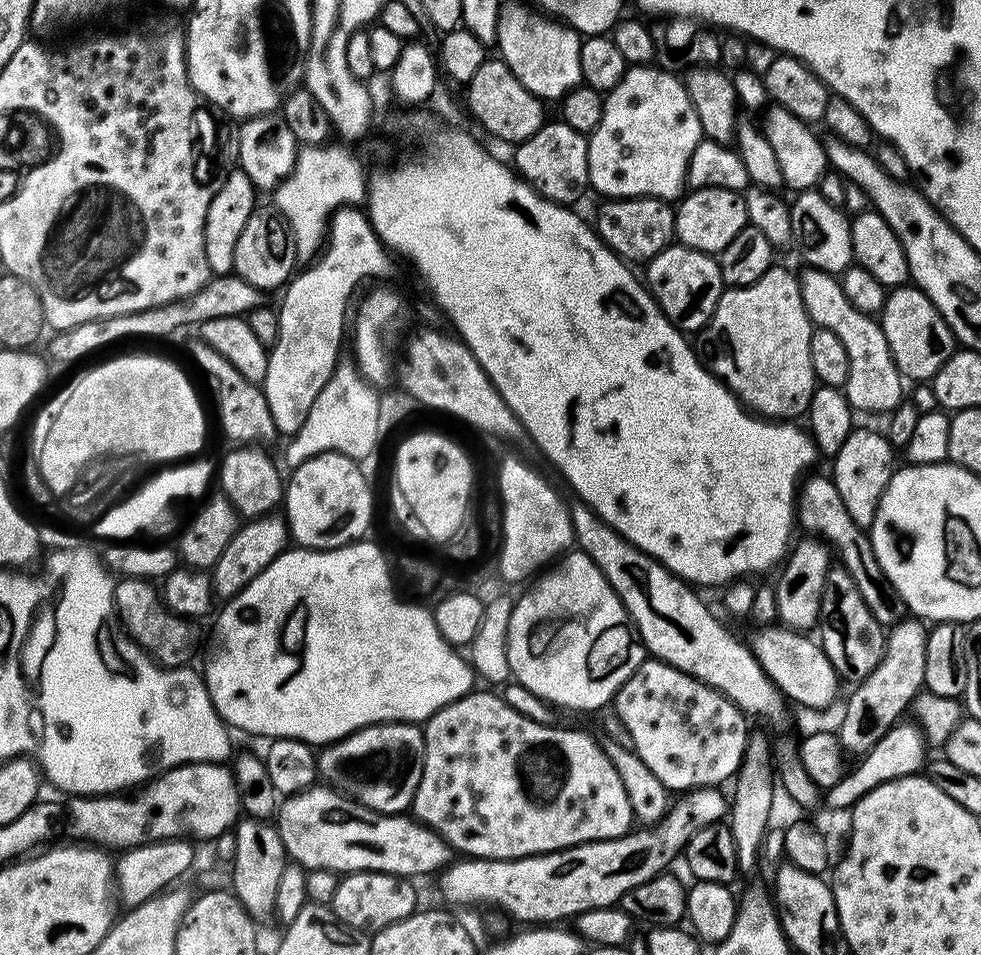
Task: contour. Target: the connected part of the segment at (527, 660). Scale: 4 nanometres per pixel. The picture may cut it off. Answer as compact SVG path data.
M569 551L548 571L535 581L537 584L533 588L515 597L508 627L508 661L512 676L526 691L564 708L592 712L607 704L609 707L618 689L632 677L634 670L638 670L641 662L642 648L632 620L610 582L606 582L602 570L594 566L585 552Z

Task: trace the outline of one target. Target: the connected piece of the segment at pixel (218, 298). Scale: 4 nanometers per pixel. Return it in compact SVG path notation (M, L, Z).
M229 274L226 276L212 276L208 283L185 300L175 300L169 304L163 304L157 308L151 308L145 312L135 312L125 316L111 316L105 320L91 320L82 322L73 328L66 328L55 333L56 336L48 344L47 355L57 360L60 364L72 364L115 340L124 340L127 336L168 336L187 324L199 326L205 324L210 318L230 318L231 316L244 316L261 307L261 289L250 286L240 276Z

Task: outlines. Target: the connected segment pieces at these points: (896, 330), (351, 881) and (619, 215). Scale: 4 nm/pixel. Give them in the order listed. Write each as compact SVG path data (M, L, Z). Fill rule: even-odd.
M901 286L893 288L884 297L884 309L878 313L880 328L890 342L890 354L898 366L901 377L908 382L928 382L957 351L958 341L944 315L930 302L921 288Z
M349 872L337 883L334 890L334 898L330 905L333 914L335 914L342 923L348 928L354 928L357 932L365 934L375 934L386 926L390 926L399 920L405 920L417 911L416 888L411 879L403 876L392 876L389 872Z
M630 196L608 198L596 212L594 231L604 245L625 261L654 259L663 248L673 243L676 231L676 218L671 203L655 200L652 196Z

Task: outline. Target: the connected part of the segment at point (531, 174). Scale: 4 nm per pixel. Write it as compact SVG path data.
M545 122L538 130L538 134L515 145L514 152L516 152L515 171L548 200L568 206L583 188L589 187L588 136L574 130L574 126L563 122L557 124Z

